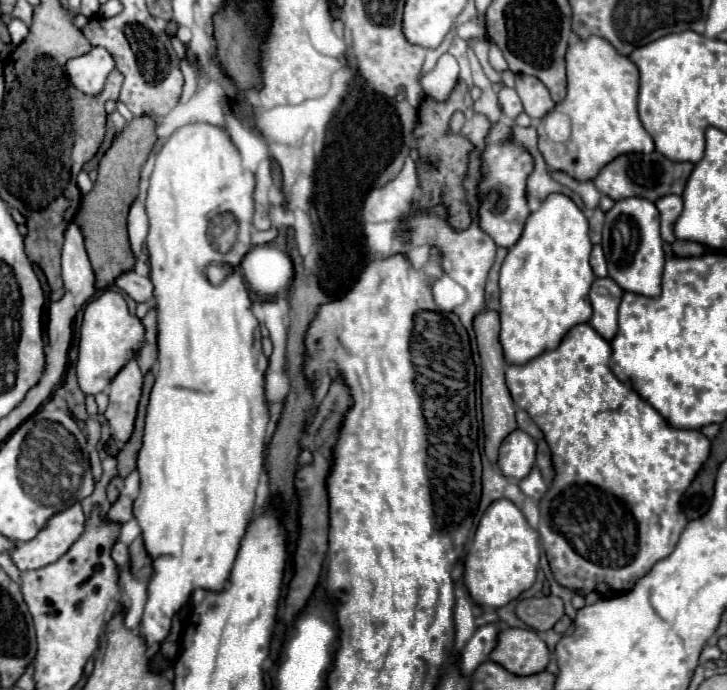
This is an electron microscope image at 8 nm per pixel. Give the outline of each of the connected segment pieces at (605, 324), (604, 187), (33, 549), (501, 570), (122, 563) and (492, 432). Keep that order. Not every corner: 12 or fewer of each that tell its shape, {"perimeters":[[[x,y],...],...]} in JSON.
{"perimeters":[[[611,278],[591,286],[591,326],[611,342],[621,288]],[[625,154],[593,180],[613,200],[681,196],[691,162]],[[81,504],[57,512],[11,560],[37,570],[59,560],[85,528]],[[507,498],[483,514],[463,581],[479,606],[529,590],[541,542]],[[115,542],[113,560],[123,572],[129,570],[129,548]],[[499,314],[473,318],[481,356],[485,454],[497,460],[503,438],[517,428],[505,386]]]}

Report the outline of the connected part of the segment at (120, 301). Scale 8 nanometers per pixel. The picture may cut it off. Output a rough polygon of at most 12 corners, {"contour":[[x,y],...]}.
{"contour":[[115,290],[83,312],[77,380],[103,392],[143,346],[143,324]]}

